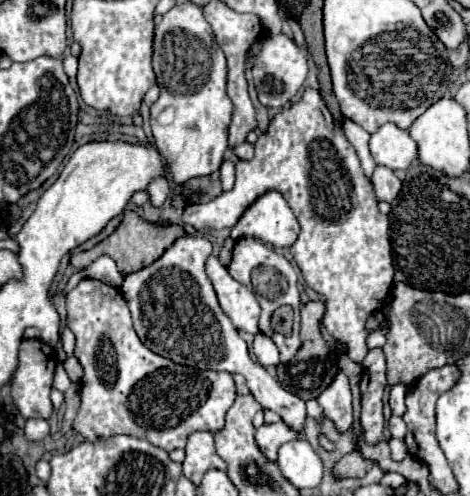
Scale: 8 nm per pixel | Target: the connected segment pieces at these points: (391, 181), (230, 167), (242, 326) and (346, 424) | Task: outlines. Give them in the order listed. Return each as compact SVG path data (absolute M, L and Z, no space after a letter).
M376 166L374 174L372 174L372 184L374 184L378 200L386 200L386 202L392 202L402 188L402 182L386 166Z
M224 160L220 166L220 180L222 180L222 188L230 190L234 186L234 162Z
M210 256L206 260L206 274L218 294L218 302L224 314L232 320L238 330L256 334L258 332L258 318L260 318L260 304L244 284L238 284L226 266L220 264L218 256Z
M338 372L330 386L318 396L318 404L324 408L324 414L336 424L340 432L352 426L352 392L344 372Z

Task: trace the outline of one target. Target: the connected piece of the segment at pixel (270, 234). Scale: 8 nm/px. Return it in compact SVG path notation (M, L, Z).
M268 190L246 208L238 224L234 224L230 237L238 240L242 236L252 236L276 248L290 248L298 232L300 226L284 196L278 190Z

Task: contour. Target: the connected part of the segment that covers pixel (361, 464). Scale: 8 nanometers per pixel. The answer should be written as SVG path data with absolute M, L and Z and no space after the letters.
M350 452L346 454L342 460L338 460L332 468L334 476L356 476L356 478L364 478L366 472L374 466L374 462L364 460L360 456L360 452Z

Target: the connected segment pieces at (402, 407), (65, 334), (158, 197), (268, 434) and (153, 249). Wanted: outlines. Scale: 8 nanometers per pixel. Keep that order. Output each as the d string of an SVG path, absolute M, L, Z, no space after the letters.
M394 384L392 390L390 390L390 408L392 408L392 414L396 416L402 416L406 412L406 404L404 404L404 396L406 396L406 386L404 384Z
M68 320L64 322L64 328L62 328L62 334L60 334L60 338L62 338L62 344L64 344L64 350L66 350L66 354L70 356L70 354L74 352L74 334L72 334L72 330L70 330L70 324L68 324Z
M164 176L154 178L148 186L148 194L150 194L150 202L154 206L162 206L164 200L170 196L170 182Z
M276 422L276 424L264 424L256 430L256 440L262 452L268 456L268 460L276 460L276 452L284 442L298 440L300 432L292 430L286 422Z
M126 212L120 226L102 242L98 242L94 248L86 250L86 252L78 252L78 254L72 254L70 256L70 264L76 268L76 270L84 270L88 264L92 264L96 258L108 254L116 264L118 264L118 270L126 276L130 272L136 272L144 266L150 266L154 260L158 260L180 236L184 234L184 228L178 226L178 224L170 224L168 228L154 228L152 222L144 222L140 220L140 216L136 212Z

